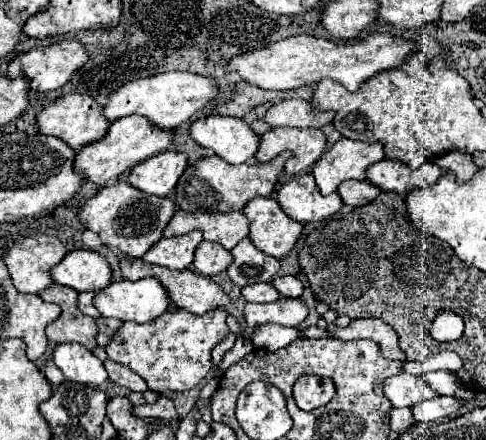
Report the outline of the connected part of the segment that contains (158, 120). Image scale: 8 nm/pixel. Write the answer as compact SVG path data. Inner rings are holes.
M166 72L158 76L148 76L140 80L130 80L122 84L122 88L116 88L110 96L108 102L104 104L104 116L108 120L118 120L130 114L140 114L150 120L156 128L162 130L172 130L192 118L198 110L206 108L214 98L218 90L214 84L214 78L192 74L192 72Z

